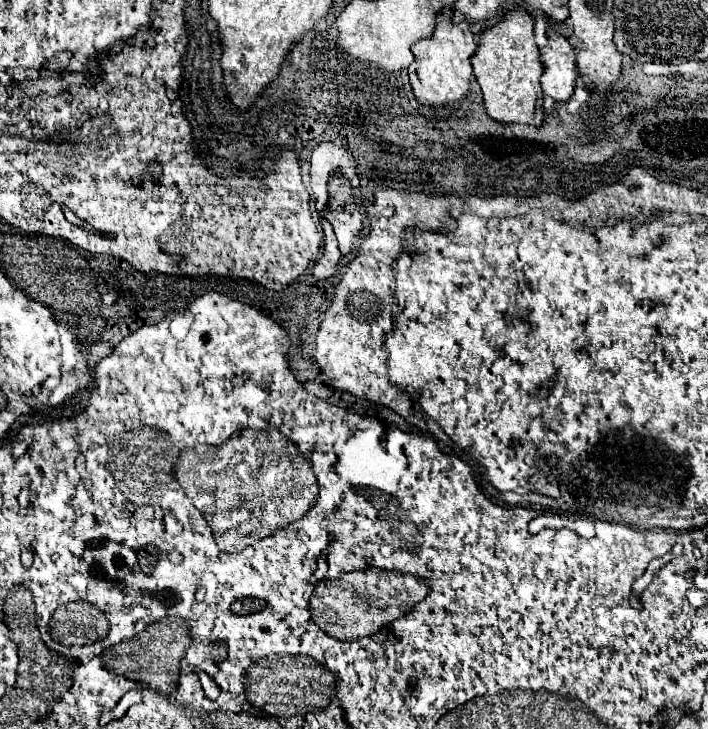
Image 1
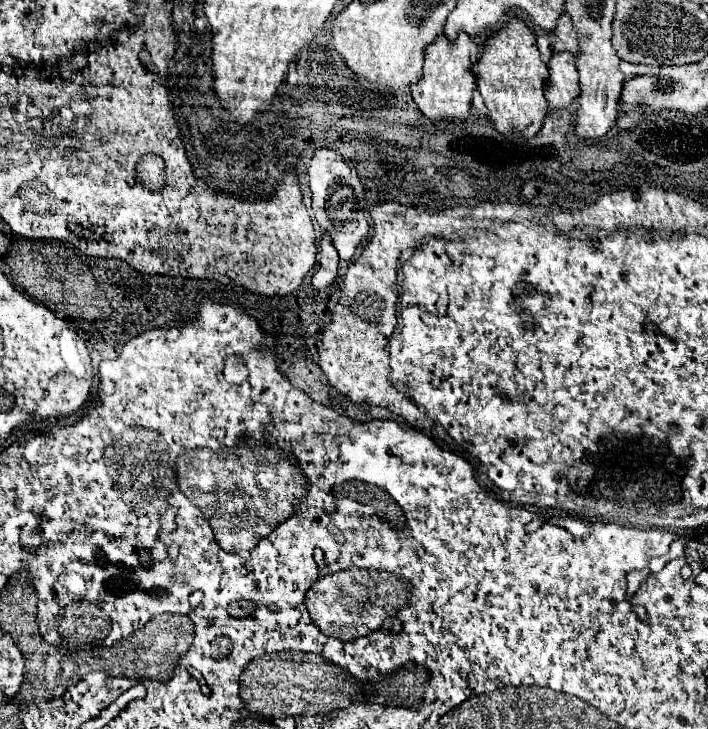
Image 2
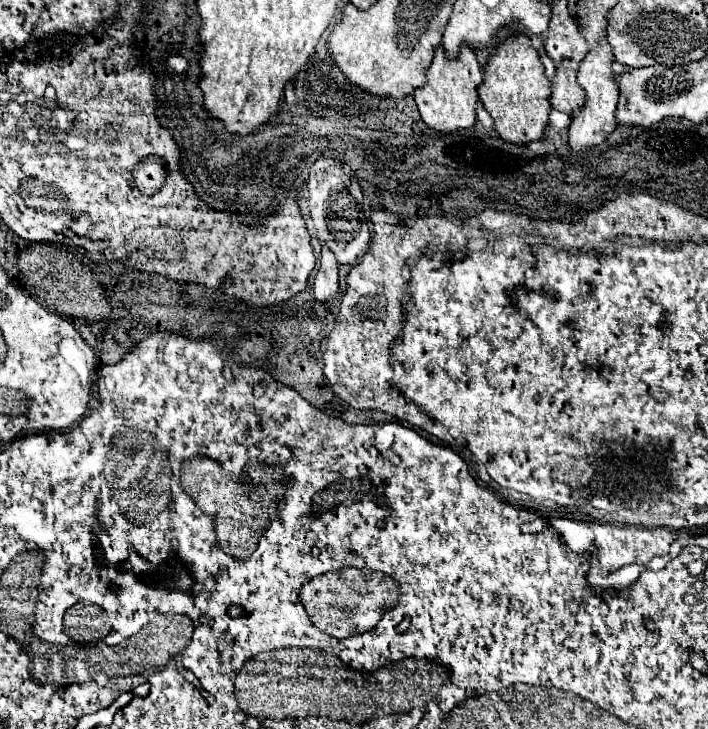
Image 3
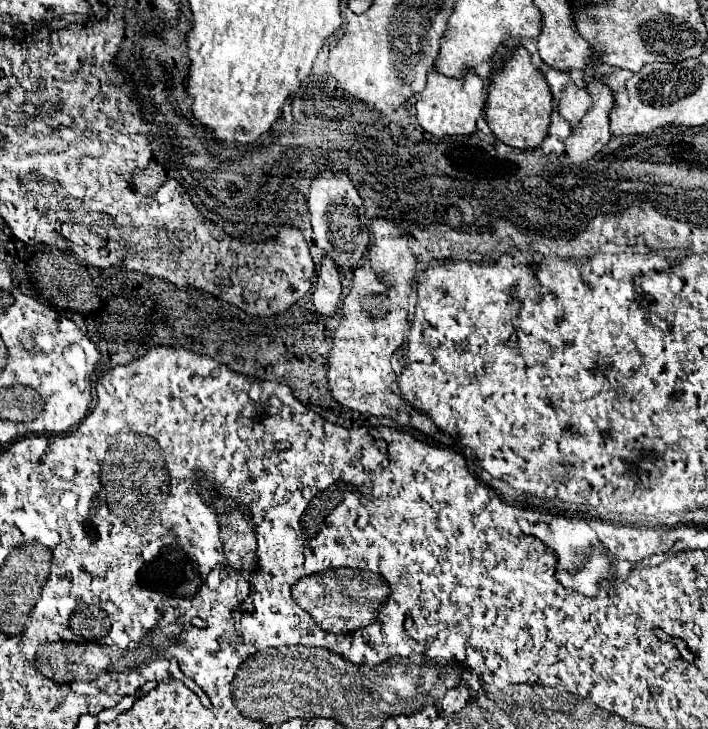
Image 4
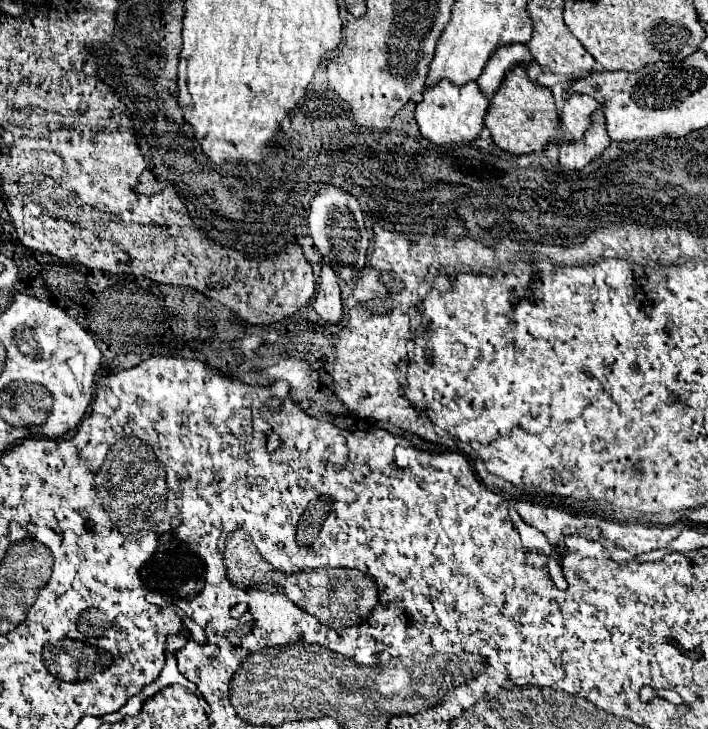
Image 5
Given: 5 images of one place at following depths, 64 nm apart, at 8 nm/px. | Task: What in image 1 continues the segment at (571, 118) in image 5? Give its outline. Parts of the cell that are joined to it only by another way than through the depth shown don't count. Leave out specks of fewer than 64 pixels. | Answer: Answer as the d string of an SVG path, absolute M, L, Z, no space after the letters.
M550 34L548 44L540 48L544 66L542 82L548 84L548 96L554 100L568 100L578 77L576 54L562 34Z

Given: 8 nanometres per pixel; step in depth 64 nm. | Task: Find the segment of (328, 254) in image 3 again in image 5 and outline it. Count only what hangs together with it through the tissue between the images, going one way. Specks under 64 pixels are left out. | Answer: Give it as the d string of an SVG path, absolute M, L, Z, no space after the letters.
M324 264L320 270L320 282L318 282L312 306L320 314L322 320L336 324L342 318L340 284L338 284L338 276L330 264Z

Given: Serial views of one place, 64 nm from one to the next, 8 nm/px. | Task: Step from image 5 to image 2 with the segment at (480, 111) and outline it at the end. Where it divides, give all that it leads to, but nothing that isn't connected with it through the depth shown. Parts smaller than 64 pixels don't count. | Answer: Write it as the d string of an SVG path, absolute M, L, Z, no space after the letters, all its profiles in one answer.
M442 32L436 36L432 44L426 46L424 52L424 68L422 76L410 86L412 98L416 106L430 118L430 120L442 120L442 118L468 118L470 114L470 102L472 92L476 86L476 78L472 74L472 64L478 60L478 44L474 38L466 32L458 32L454 40L448 40L448 36Z

